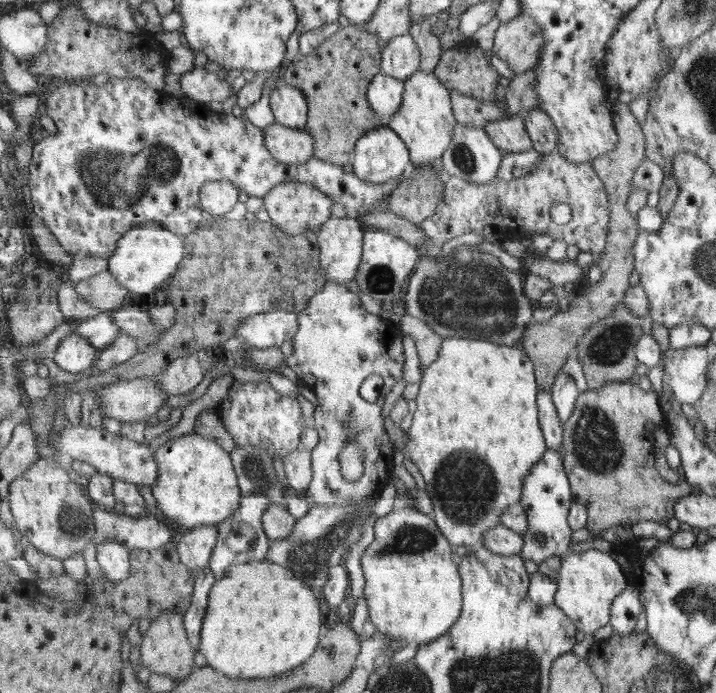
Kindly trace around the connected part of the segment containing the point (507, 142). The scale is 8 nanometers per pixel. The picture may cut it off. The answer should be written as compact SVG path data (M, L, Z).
M524 113L509 119L491 120L484 128L504 153L525 152L534 148L525 126Z

